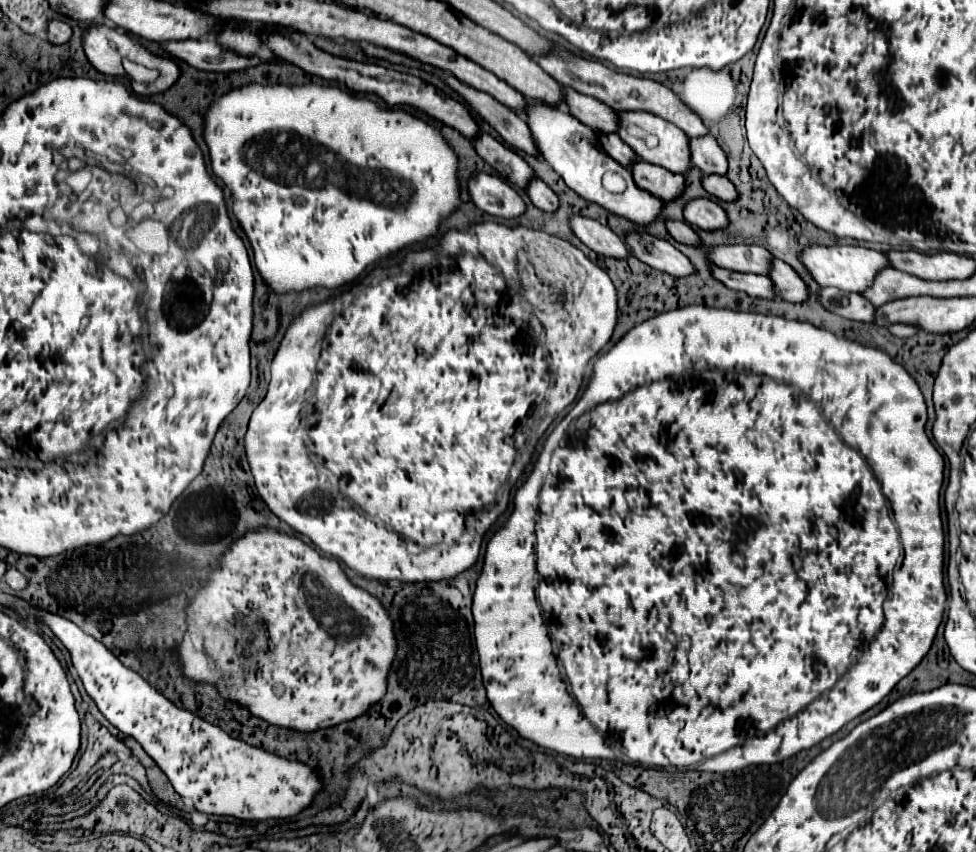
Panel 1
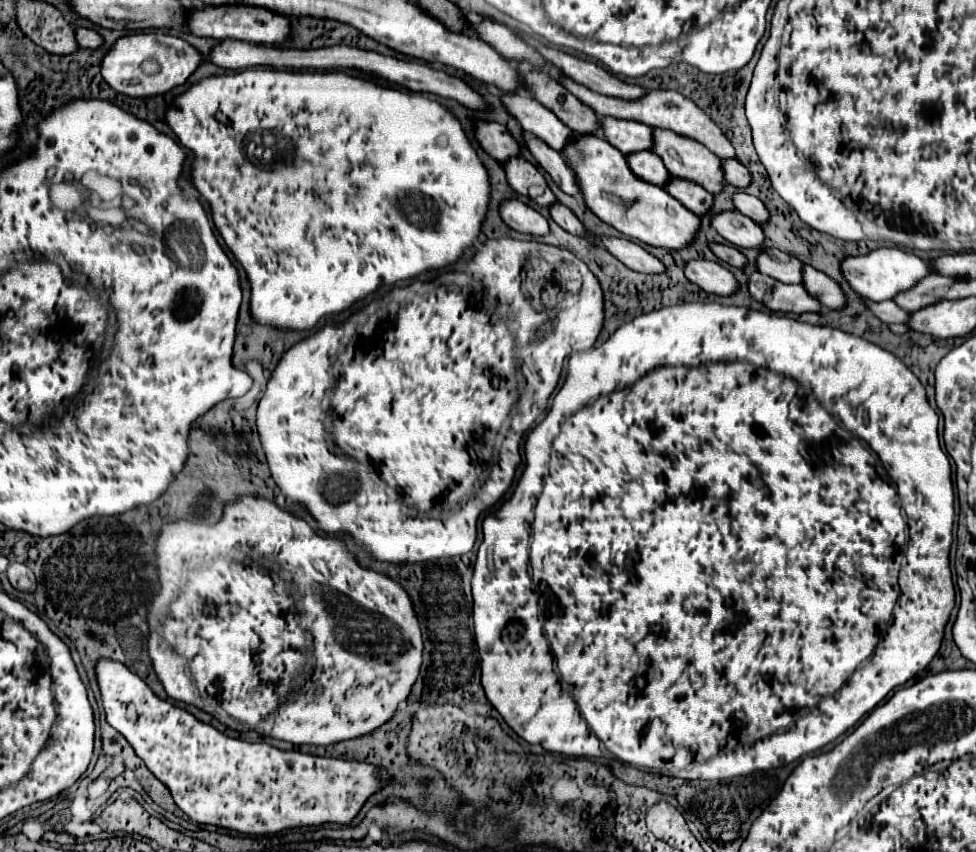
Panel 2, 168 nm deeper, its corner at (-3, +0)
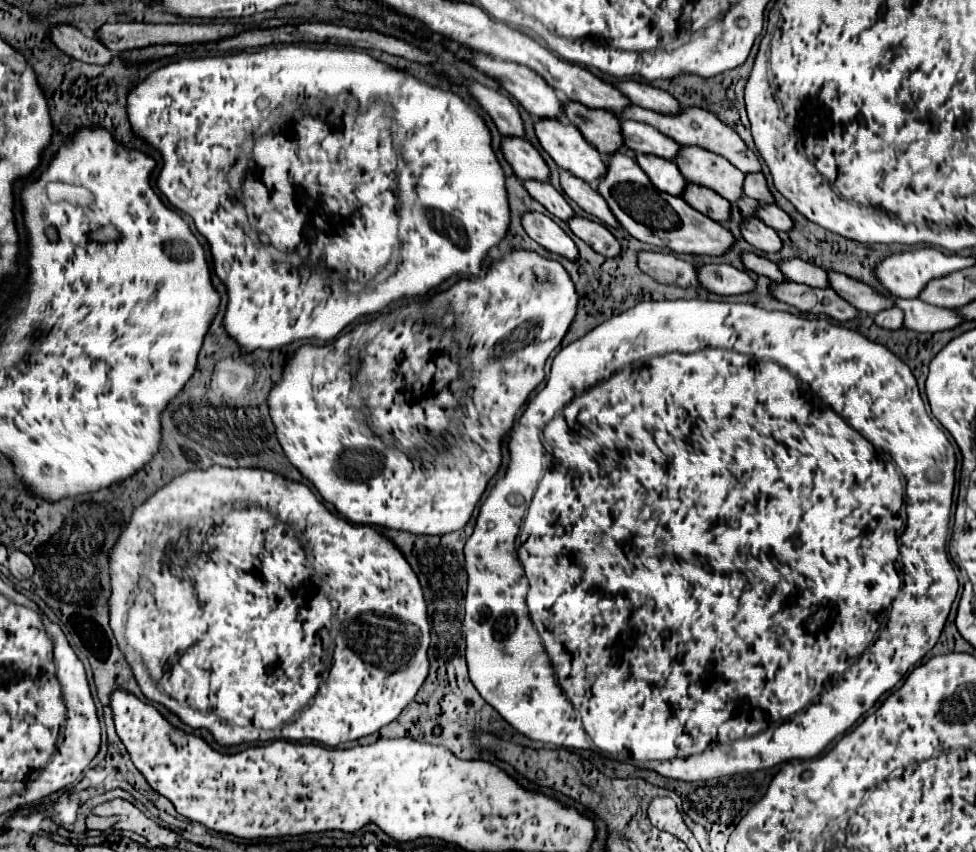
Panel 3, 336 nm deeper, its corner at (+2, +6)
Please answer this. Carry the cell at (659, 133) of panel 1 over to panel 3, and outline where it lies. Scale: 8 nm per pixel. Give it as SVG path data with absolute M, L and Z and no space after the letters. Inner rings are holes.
M681 146L673 162L687 182L707 186L729 202L735 202L743 196L741 184L745 174L719 154L699 146Z

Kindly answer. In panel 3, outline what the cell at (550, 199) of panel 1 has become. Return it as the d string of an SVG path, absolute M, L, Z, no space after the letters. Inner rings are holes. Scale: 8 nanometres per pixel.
M573 216L571 220L567 220L571 232L581 238L585 244L589 244L595 252L607 256L607 258L613 258L619 254L621 246L619 242L615 240L615 236L599 222L593 222L589 218L579 218L579 216Z

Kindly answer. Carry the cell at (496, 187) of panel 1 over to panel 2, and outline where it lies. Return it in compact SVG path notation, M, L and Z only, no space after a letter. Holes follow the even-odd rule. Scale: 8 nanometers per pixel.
M520 200L504 202L500 206L500 216L512 230L516 230L520 234L530 234L530 236L548 236L550 234L548 220L534 208L522 204Z

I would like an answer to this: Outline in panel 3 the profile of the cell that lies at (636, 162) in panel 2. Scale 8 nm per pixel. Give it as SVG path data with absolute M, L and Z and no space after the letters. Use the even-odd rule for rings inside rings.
M637 154L635 160L661 192L669 192L673 196L679 196L683 192L687 182L671 160L663 160L661 156L647 156L647 154Z

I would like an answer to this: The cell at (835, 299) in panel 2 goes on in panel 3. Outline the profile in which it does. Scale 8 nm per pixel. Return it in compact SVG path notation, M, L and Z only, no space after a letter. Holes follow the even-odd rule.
M827 272L827 280L829 280L829 288L833 292L837 292L839 296L843 296L843 300L849 302L853 308L857 308L859 312L865 312L865 314L873 316L879 310L885 310L885 308L893 306L893 298L883 298L883 296L875 294L863 282L851 280L845 274Z

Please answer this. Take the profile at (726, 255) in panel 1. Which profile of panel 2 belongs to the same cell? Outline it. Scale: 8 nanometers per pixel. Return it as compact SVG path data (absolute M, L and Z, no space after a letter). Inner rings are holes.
M764 248L758 254L758 270L784 284L800 284L802 268L804 264L796 256L790 256L776 248Z

